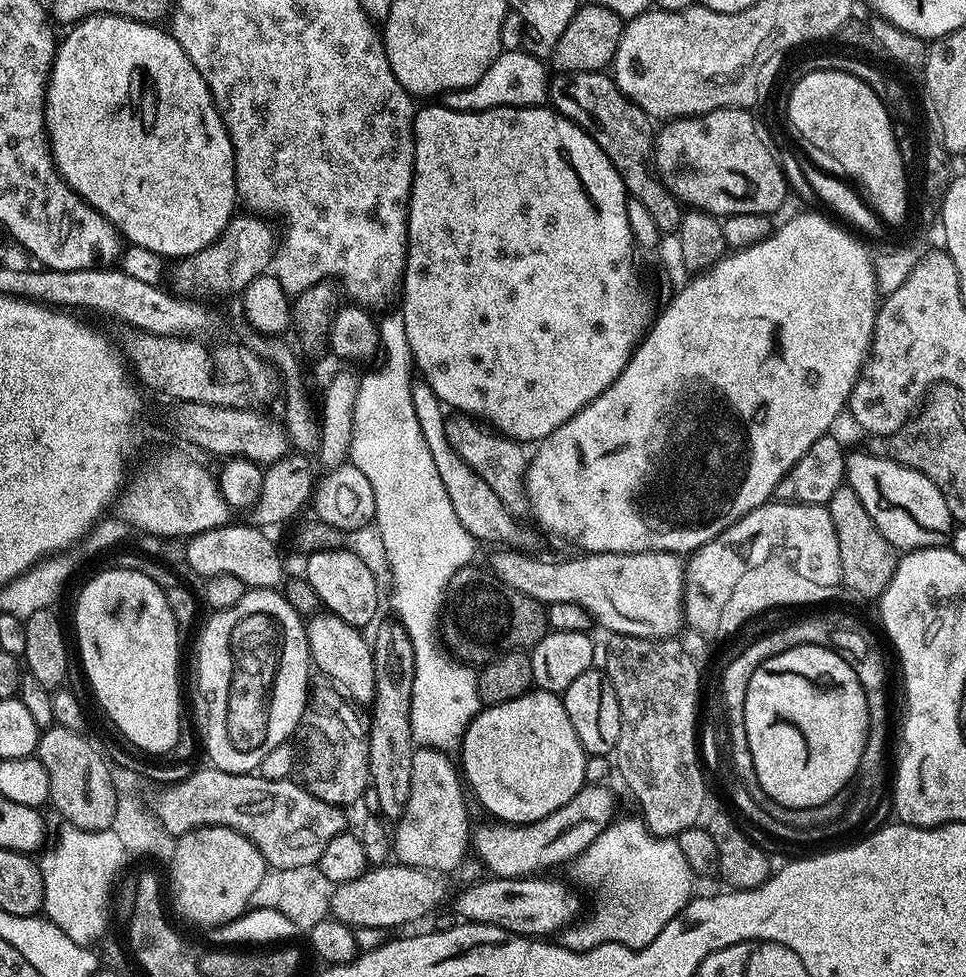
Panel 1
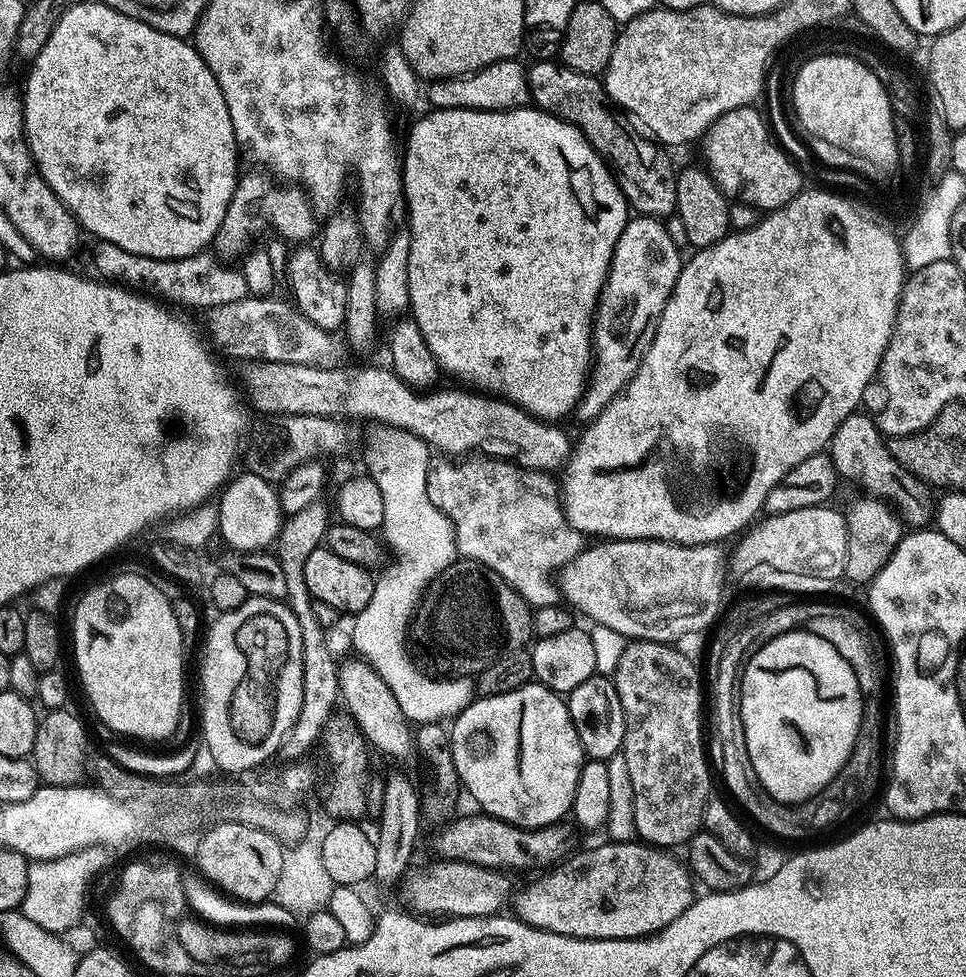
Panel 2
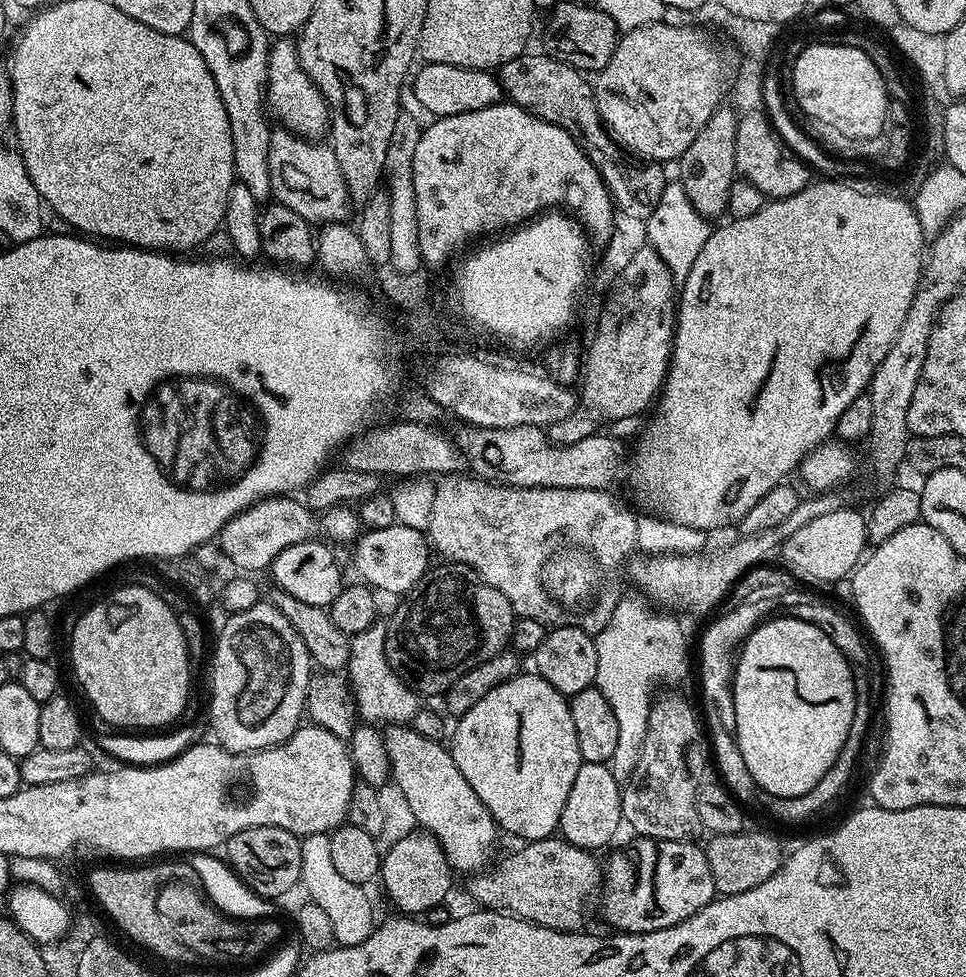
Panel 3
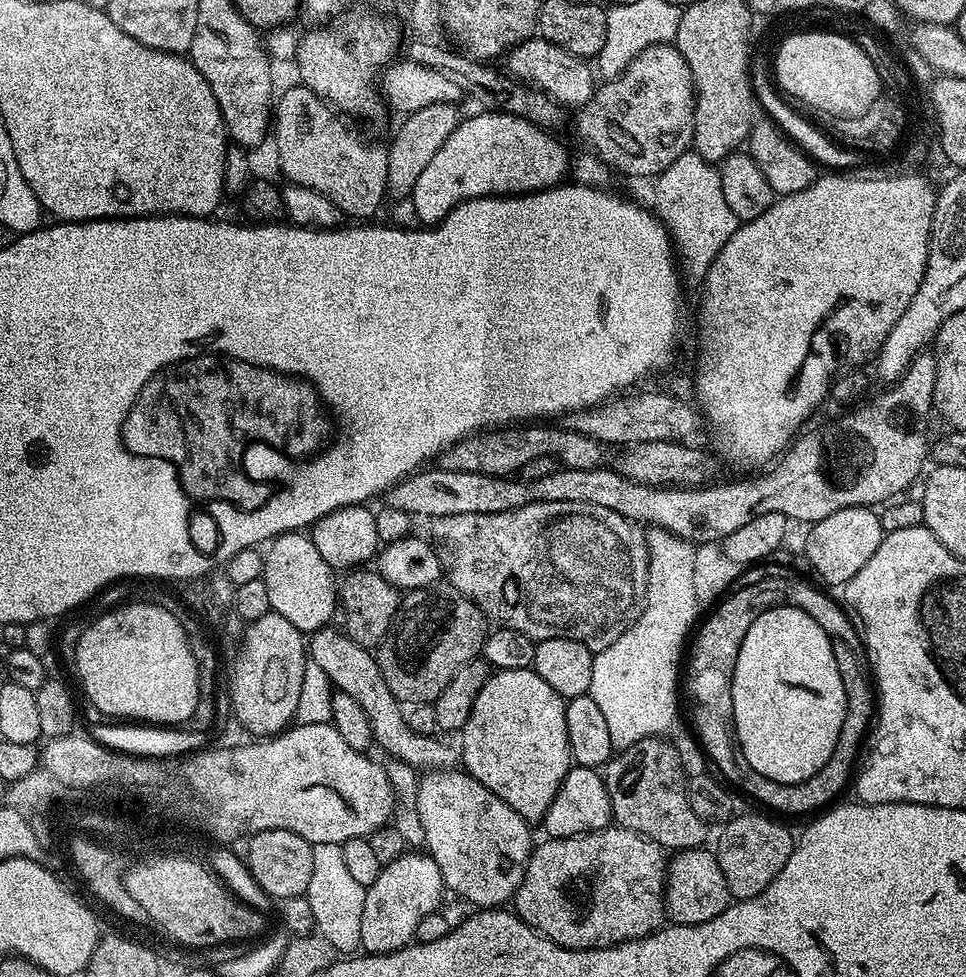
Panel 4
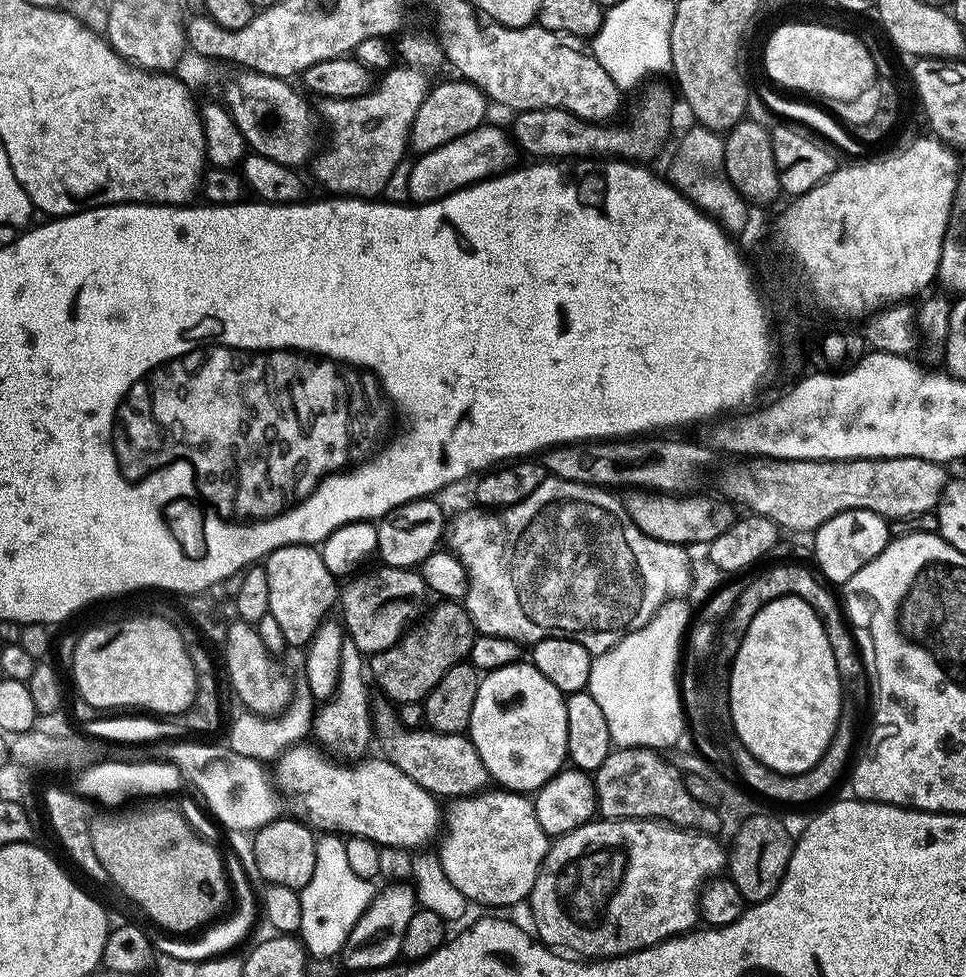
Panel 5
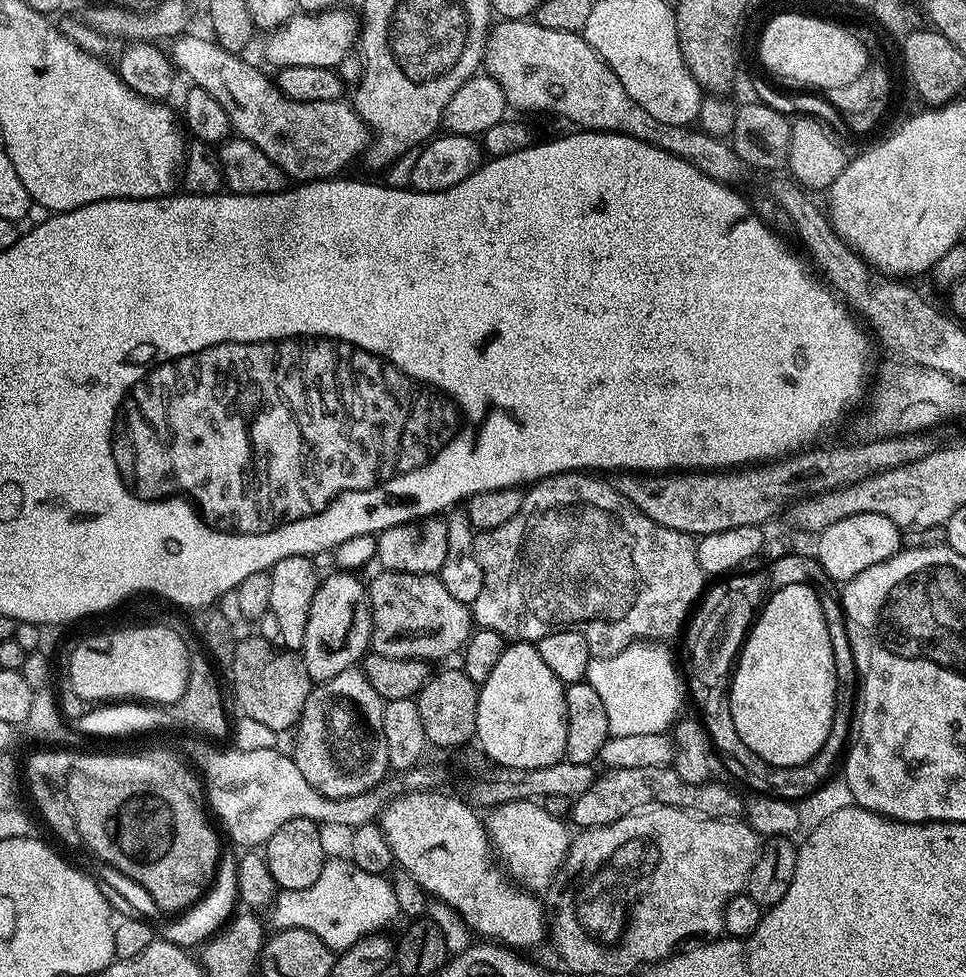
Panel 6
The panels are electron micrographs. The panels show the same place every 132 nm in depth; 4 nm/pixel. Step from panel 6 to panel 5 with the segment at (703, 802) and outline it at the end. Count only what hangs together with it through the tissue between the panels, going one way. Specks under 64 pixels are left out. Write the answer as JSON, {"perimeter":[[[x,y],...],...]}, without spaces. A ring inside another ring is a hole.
{"perimeter":[[[616,748],[594,774],[599,815],[610,820],[662,820],[685,830],[715,833],[715,807],[698,802],[686,790],[680,769],[660,756],[650,748]]]}

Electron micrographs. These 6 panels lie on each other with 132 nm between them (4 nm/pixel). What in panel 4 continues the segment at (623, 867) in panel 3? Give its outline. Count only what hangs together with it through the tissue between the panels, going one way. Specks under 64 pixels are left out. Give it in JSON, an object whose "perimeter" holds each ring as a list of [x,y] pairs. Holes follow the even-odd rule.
{"perimeter":[[[701,846],[677,851],[673,856],[676,857],[673,860],[671,857],[666,864],[664,885],[664,903],[671,923],[701,924],[718,918],[718,914],[725,912],[734,899],[727,888],[715,851]]]}

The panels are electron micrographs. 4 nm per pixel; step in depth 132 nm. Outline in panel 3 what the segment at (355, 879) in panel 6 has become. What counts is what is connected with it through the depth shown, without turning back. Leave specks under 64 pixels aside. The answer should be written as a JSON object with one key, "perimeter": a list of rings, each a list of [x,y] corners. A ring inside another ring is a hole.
{"perimeter":[[[315,832],[300,841],[302,866],[300,884],[308,891],[309,901],[318,906],[329,916],[334,929],[334,938],[339,947],[358,946],[370,938],[374,927],[372,920],[372,900],[361,885],[350,882],[338,874],[333,859],[330,858],[330,835],[327,832]]]}

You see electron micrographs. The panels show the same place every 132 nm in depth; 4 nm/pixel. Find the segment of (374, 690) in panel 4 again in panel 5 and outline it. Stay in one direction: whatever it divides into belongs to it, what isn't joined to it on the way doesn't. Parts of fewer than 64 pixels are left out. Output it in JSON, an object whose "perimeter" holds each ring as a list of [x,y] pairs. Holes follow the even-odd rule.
{"perimeter":[[[387,706],[375,713],[374,736],[384,747],[383,755],[402,770],[418,786],[437,798],[475,796],[489,787],[490,777],[478,750],[464,734],[442,734],[431,730],[407,730],[399,720],[395,707]]]}

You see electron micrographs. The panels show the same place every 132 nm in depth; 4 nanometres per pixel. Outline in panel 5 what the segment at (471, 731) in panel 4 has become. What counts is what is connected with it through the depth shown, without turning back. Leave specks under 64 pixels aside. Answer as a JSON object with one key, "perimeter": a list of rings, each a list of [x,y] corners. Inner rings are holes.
{"perimeter":[[[517,662],[487,673],[478,686],[478,698],[474,698],[474,710],[470,714],[470,726],[466,733],[478,750],[478,758],[486,766],[489,777],[496,780],[501,789],[521,794],[535,794],[550,778],[565,767],[568,760],[566,742],[566,696],[530,662]]]}

